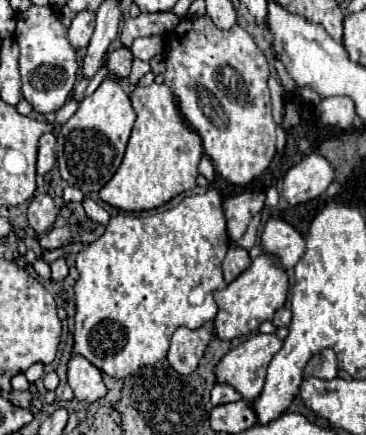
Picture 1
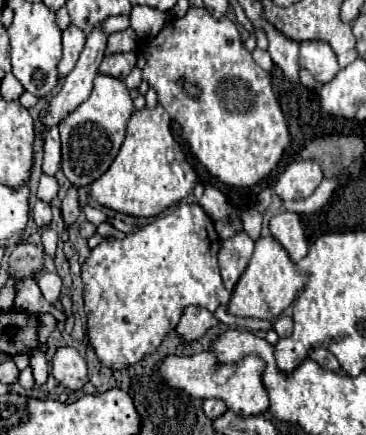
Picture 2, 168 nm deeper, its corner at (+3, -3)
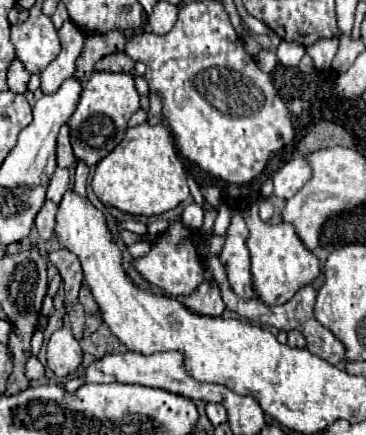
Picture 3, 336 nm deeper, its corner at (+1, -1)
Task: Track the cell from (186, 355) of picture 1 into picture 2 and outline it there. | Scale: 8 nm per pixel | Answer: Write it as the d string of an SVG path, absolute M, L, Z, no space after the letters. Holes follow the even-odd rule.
M188 307L188 311L184 311L184 315L176 327L176 333L182 337L184 345L190 345L190 343L202 339L206 335L206 331L214 325L218 325L218 321L210 311L204 311L200 307Z

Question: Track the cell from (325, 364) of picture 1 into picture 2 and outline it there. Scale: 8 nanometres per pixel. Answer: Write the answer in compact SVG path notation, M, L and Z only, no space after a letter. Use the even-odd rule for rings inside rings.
M314 349L314 351L310 353L310 359L316 361L316 363L318 363L322 369L326 369L326 371L340 371L340 365L338 365L336 357L334 357L330 351L326 351L326 349Z

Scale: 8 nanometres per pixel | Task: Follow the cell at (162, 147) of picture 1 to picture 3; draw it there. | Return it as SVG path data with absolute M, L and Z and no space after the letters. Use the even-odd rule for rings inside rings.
M148 123L130 127L122 143L96 165L92 189L106 207L116 207L124 213L144 217L170 211L190 195L184 179L184 165L164 123L154 127Z

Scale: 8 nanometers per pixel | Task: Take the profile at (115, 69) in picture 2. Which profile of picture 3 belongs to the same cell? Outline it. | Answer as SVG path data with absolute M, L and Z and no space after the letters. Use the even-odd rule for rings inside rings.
M124 51L106 55L106 57L102 57L94 65L94 71L122 71L122 73L132 73L132 69L134 69L134 61Z

